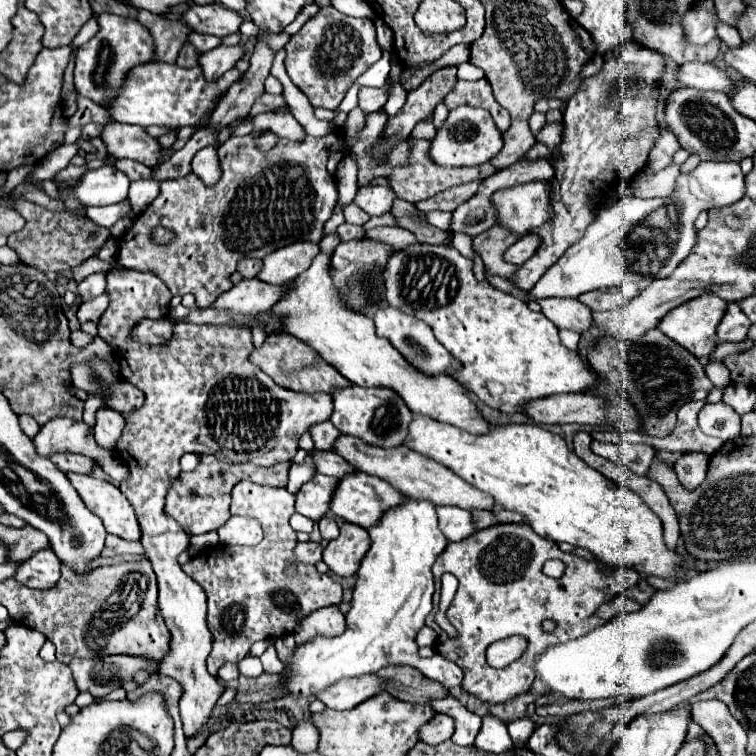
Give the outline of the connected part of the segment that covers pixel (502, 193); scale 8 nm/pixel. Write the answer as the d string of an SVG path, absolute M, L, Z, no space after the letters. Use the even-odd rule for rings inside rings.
M533 180L533 182L525 182L525 184L515 184L511 188L501 188L491 196L491 204L497 212L495 224L509 232L519 234L519 236L531 234L533 230L541 228L545 222L549 222L555 216L549 180Z

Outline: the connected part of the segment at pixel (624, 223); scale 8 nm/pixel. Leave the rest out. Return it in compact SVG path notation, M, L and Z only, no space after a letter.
M701 162L693 172L681 174L675 186L675 192L669 198L635 198L635 196L623 196L615 202L611 202L607 208L599 212L599 216L591 222L581 242L573 244L557 264L553 264L543 278L533 286L531 298L547 298L547 296L565 296L565 298L577 298L585 292L597 290L597 288L613 288L621 286L623 282L631 282L639 276L651 276L651 278L665 278L669 276L681 260L691 252L693 244L697 242L695 234L695 218L701 210L709 208L723 208L729 206L745 194L745 174L741 172L739 162Z

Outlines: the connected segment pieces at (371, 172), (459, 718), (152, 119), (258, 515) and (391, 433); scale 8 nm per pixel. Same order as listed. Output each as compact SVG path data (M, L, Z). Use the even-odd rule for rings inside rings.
M381 112L368 114L366 125L357 132L357 138L353 144L347 144L345 134L341 130L341 136L337 132L331 132L321 138L305 136L303 140L287 140L279 138L279 142L267 150L261 152L257 148L257 138L259 132L251 132L247 136L233 136L225 140L219 146L219 160L223 166L223 178L215 186L205 186L197 176L183 176L175 180L163 180L161 182L161 192L159 196L145 208L139 216L137 222L121 236L119 240L119 256L117 264L127 266L127 268L145 268L153 270L155 276L159 276L171 294L187 294L191 292L201 304L209 304L213 296L221 290L227 290L231 286L229 274L236 271L237 262L241 258L265 258L269 252L283 248L291 242L299 240L309 240L309 242L319 242L323 236L323 224L331 218L335 202L337 202L337 180L333 174L337 172L339 162L343 160L345 153L349 154L357 166L359 166L359 186L369 186L373 178L389 178L389 174L395 168L405 168L409 166L409 156L411 156L411 142L409 140L399 140L393 144L389 152L385 152L385 158L379 162L373 154L373 148L379 144L379 140L385 134L388 116ZM157 226L169 228L175 238L167 244L155 244L151 240L151 234Z
M447 698L447 700L435 700L431 702L435 712L449 714L455 720L455 732L451 740L459 746L473 746L473 740L481 728L481 716L469 712L459 700Z
M139 64L131 68L123 80L123 86L119 88L119 94L103 104L103 108L109 112L109 116L117 122L125 124L137 124L141 128L147 126L169 126L169 128L183 128L183 126L205 126L209 118L205 118L211 112L211 102L223 94L237 78L241 76L239 70L225 72L217 82L209 84L201 76L201 68L179 68L177 64Z
M239 482L233 488L231 514L255 518L265 530L263 542L257 546L219 544L193 556L183 566L183 570L207 594L207 620L209 630L213 632L213 650L206 665L211 676L217 676L217 670L225 662L239 662L247 656L253 642L269 638L275 640L283 634L291 634L293 628L313 610L341 602L341 584L331 580L327 574L319 574L315 566L299 564L297 576L283 574L283 568L295 560L293 548L297 544L297 536L289 526L293 512L295 496L287 488Z
M351 384L345 388L335 388L331 396L333 396L331 422L339 432L357 436L367 444L377 444L381 448L393 448L403 442L407 426L413 418L413 412L405 406L403 398L391 388L385 388L385 386L363 388L363 386Z

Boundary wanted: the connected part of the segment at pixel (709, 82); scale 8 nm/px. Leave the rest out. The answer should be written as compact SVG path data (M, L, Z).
M685 62L675 68L675 76L685 86L699 90L717 90L729 94L733 88L733 80L725 74L725 70L709 62Z

